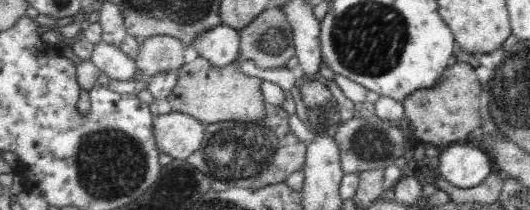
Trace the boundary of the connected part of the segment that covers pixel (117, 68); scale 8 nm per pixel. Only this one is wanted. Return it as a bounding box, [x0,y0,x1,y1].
[92,41,139,80]

